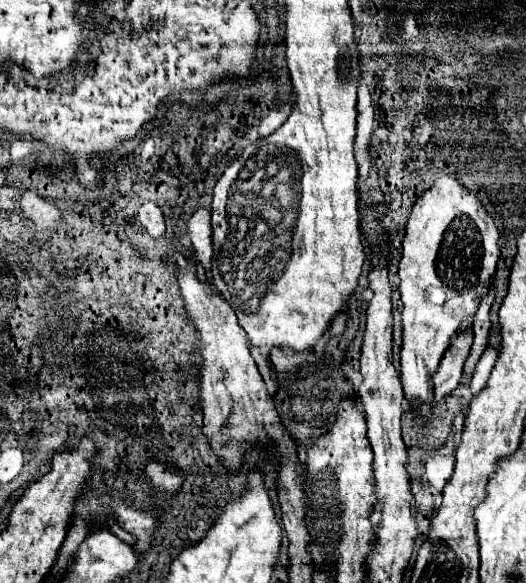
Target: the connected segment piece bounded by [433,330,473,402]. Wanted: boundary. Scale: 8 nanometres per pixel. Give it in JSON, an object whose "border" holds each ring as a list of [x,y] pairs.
{"border":[[[465,330],[463,334],[459,334],[453,342],[451,348],[445,352],[437,374],[433,376],[433,390],[435,390],[435,402],[439,402],[441,398],[445,398],[447,394],[451,394],[459,382],[461,382],[461,374],[463,374],[463,362],[469,356],[469,348],[471,348],[473,336],[471,330]]]}

